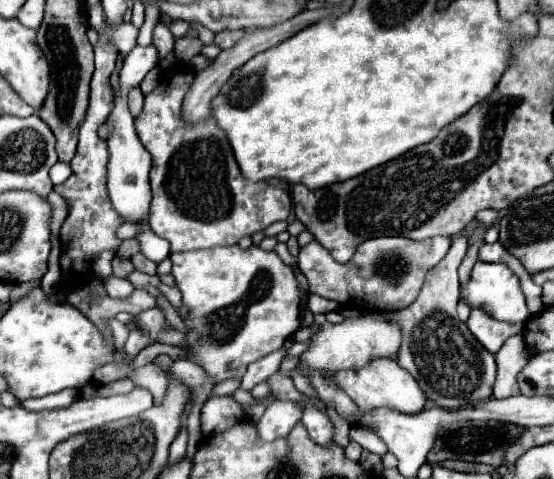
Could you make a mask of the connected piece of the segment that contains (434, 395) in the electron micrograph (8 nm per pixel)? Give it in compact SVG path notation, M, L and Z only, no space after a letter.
M454 236L448 254L426 274L426 282L416 302L394 312L394 320L402 326L398 364L414 376L430 402L448 410L488 400L496 378L494 356L470 334L466 324L460 322L456 314L460 296L458 266L466 254L466 244L466 236Z

